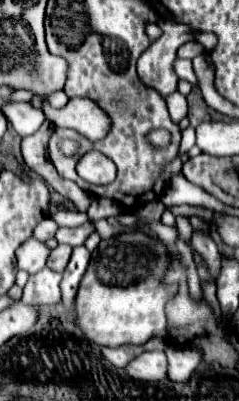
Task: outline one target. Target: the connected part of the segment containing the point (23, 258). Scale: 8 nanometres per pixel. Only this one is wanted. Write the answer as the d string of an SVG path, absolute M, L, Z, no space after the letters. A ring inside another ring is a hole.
M30 238L16 250L16 260L18 260L18 270L26 270L28 274L36 274L46 266L50 250L42 244Z

